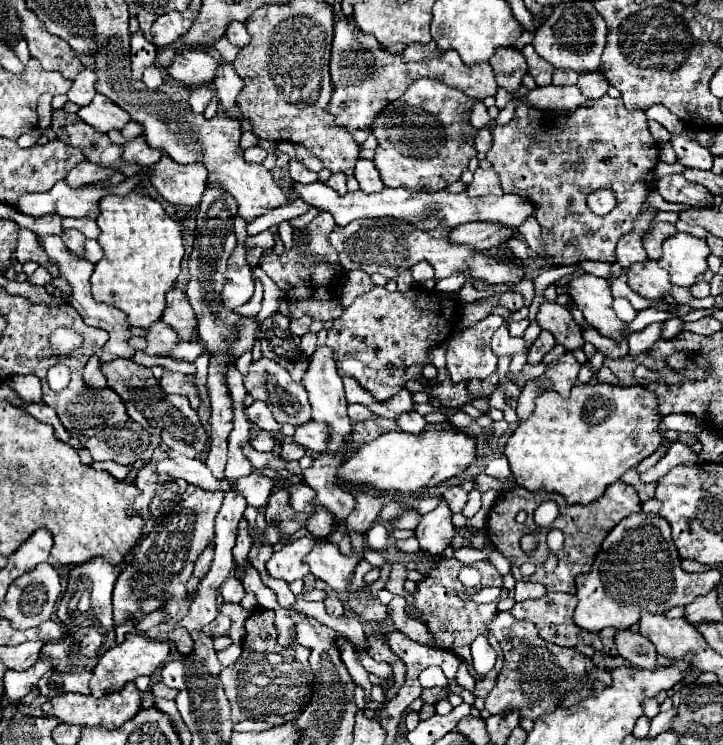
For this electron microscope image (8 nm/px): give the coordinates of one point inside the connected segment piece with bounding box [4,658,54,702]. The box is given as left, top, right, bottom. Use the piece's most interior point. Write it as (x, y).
(16, 684)

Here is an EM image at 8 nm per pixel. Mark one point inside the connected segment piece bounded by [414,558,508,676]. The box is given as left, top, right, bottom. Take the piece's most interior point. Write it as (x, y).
(454, 624)

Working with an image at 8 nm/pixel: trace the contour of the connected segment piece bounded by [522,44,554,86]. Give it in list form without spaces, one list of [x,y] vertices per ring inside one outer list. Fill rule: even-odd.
[[[532,44],[524,46],[524,48],[522,48],[522,54],[524,54],[526,62],[528,62],[528,72],[534,76],[536,84],[538,84],[538,86],[548,86],[548,84],[552,82],[554,66],[552,66],[550,62],[546,62],[544,58],[540,58],[540,56],[536,54],[536,50],[534,50]]]

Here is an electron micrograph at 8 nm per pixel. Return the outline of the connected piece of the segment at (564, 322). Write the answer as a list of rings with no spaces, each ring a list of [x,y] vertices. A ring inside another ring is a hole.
[[[544,302],[536,316],[542,330],[548,330],[558,344],[562,344],[568,352],[584,346],[582,328],[574,322],[570,310],[566,306],[558,306],[556,302]]]

